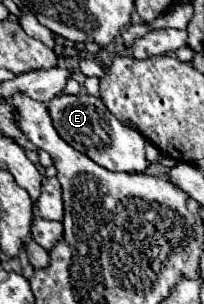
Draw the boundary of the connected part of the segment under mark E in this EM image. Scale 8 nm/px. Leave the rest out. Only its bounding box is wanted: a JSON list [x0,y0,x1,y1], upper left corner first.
[49,93,151,173]

